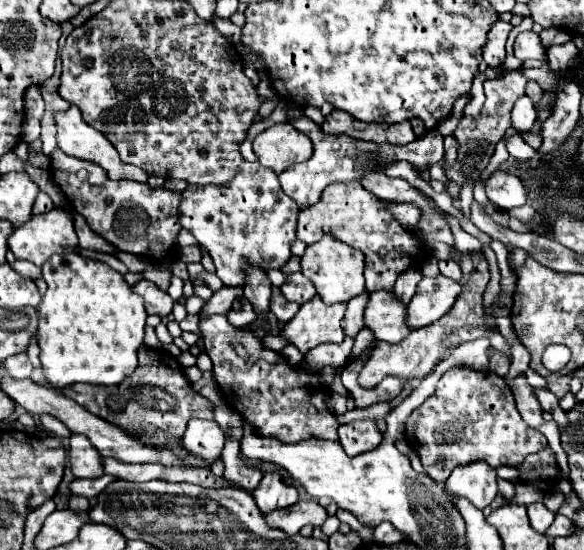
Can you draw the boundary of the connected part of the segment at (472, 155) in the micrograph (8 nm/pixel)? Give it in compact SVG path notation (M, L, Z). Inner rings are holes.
M541 66L541 68L535 68L535 70L525 70L525 72L519 72L519 70L511 70L509 74L505 74L501 80L487 80L483 86L485 86L485 104L481 108L481 114L477 118L473 116L463 116L453 132L453 136L457 138L459 142L459 156L457 156L457 162L447 170L447 178L449 180L455 180L457 184L465 184L469 180L475 182L475 200L479 202L489 202L483 194L483 182L481 182L481 172L487 168L489 164L489 158L493 156L495 152L495 146L499 140L503 140L507 128L511 126L511 108L515 104L517 98L521 98L525 94L525 84L527 80L537 80L543 90L547 92L555 92L555 86L557 86L557 78L559 74L555 70L551 70L549 66Z

